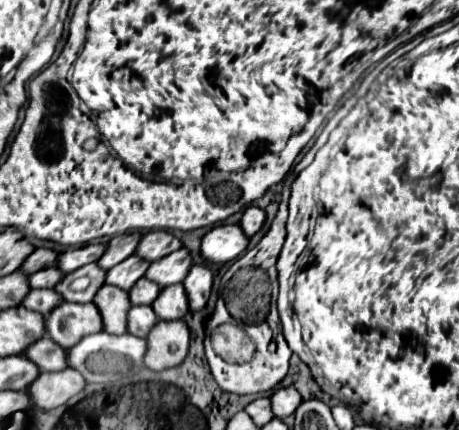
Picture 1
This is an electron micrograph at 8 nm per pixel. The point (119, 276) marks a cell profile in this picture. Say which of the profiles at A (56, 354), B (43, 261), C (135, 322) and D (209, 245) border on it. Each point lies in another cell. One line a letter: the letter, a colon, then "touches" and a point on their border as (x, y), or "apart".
A: apart
B: apart
C: apart
D: apart

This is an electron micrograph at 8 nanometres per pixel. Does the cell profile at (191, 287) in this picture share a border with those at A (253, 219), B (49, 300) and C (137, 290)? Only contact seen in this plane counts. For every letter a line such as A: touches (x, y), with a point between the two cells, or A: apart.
A: apart
B: apart
C: apart

